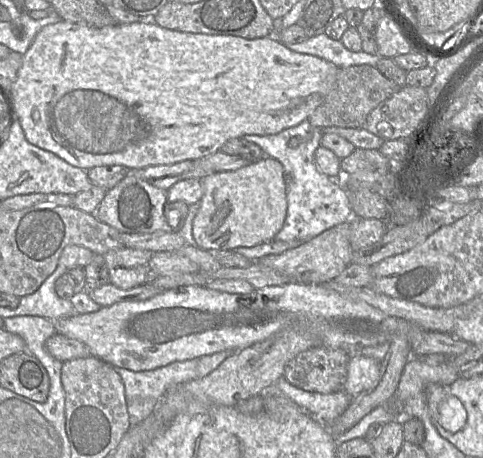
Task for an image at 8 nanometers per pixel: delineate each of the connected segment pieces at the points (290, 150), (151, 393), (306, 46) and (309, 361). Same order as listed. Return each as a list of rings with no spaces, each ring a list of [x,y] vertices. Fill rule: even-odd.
[[[308,120],[274,135],[244,135],[247,142],[258,145],[266,156],[281,163],[285,173],[287,214],[282,229],[274,240],[253,247],[239,247],[232,250],[251,261],[268,255],[279,255],[310,241],[322,232],[350,221],[352,209],[348,191],[342,185],[342,178],[331,179],[317,168],[314,154],[321,146],[321,128],[313,127]]]
[[[198,358],[176,361],[160,368],[138,372],[113,367],[125,386],[130,426],[136,426],[146,419],[168,390],[195,380],[198,377],[198,361]]]
[[[325,33],[308,38],[302,43],[287,44],[286,47],[297,53],[317,56],[339,68],[358,65],[376,66],[382,58],[378,54],[369,54],[364,51],[352,52],[346,49],[340,40],[333,40]]]
[[[317,345],[290,360],[283,377],[294,387],[307,392],[330,394],[343,391],[349,359],[341,349]]]

